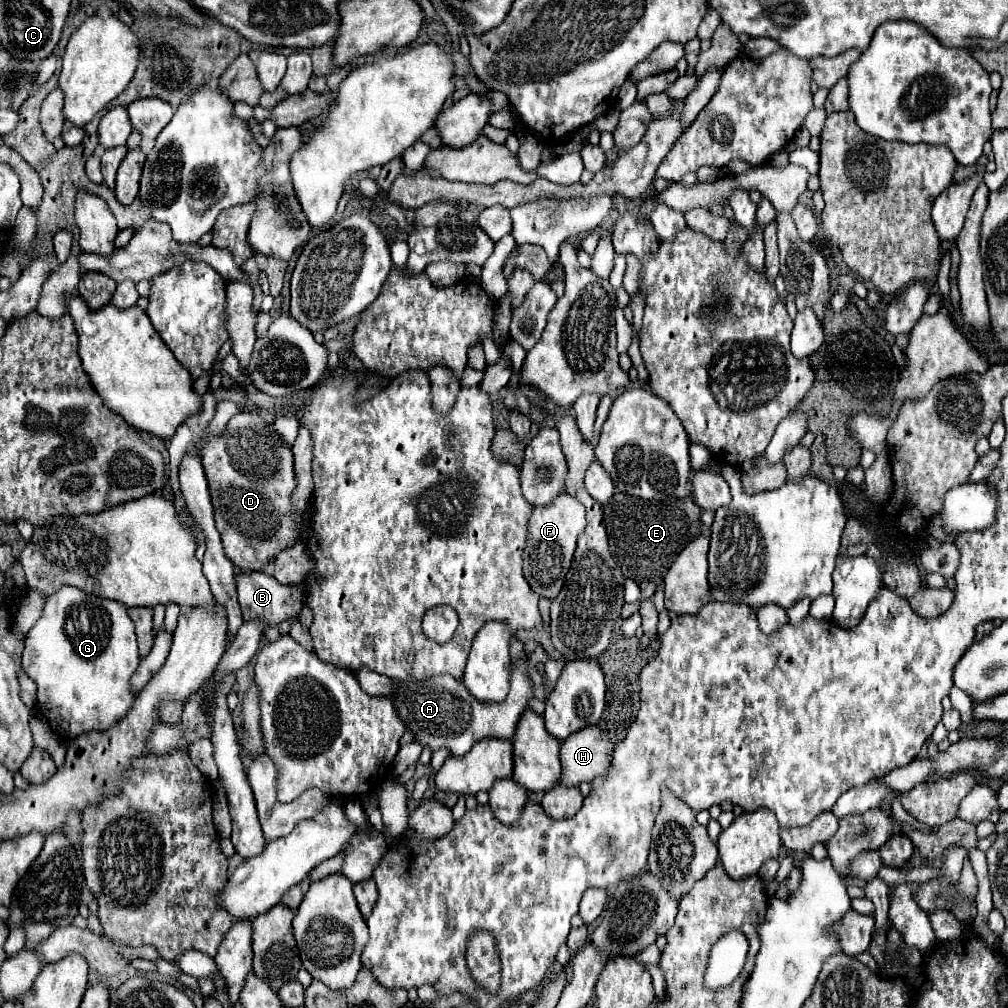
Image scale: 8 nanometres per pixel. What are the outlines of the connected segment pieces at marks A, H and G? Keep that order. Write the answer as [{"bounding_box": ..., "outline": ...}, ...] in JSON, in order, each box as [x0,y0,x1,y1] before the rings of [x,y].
[{"bounding_box":[389,655,533,755],"outline":[[[523,655],[519,663],[513,663],[511,673],[511,691],[503,703],[497,705],[481,705],[475,697],[471,697],[469,689],[461,679],[451,675],[433,675],[423,681],[395,681],[395,693],[389,697],[397,709],[399,719],[413,733],[415,741],[431,751],[449,749],[451,755],[465,755],[477,741],[487,737],[511,739],[517,727],[517,719],[521,711],[527,709],[527,701],[533,695],[533,683],[527,673],[527,659]]]},{"bounding_box":[559,727,613,787],"outline":[[[585,727],[561,741],[559,783],[577,787],[609,769],[613,745],[599,727]]]},{"bounding_box":[23,587,139,737],"outline":[[[61,587],[47,597],[39,621],[29,629],[23,649],[23,671],[37,685],[37,709],[61,737],[77,737],[87,731],[105,731],[119,723],[135,703],[131,675],[139,665],[139,649],[135,625],[127,615],[127,607],[113,599],[101,599],[79,591],[77,587]]]}]

